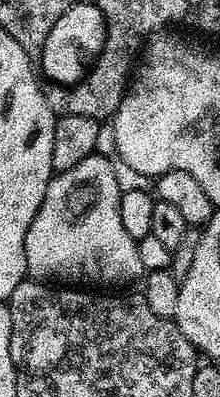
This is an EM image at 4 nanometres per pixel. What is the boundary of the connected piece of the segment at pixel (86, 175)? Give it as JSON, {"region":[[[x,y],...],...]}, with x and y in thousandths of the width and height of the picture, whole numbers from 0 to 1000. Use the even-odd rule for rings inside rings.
{"region":[[[414,388],[391,393],[391,403],[336,413],[336,423],[241,436],[209,494],[118,584],[123,698],[205,715],[323,715],[345,725],[564,725],[545,720],[609,708],[618,698],[632,703],[659,683],[645,655],[627,655],[623,602],[573,587],[536,534],[550,486],[536,443],[518,443],[500,403],[459,388]]]}

